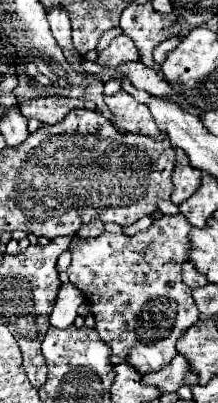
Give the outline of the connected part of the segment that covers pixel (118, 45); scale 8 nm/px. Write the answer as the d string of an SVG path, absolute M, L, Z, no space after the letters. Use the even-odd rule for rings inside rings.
M122 34L122 36L116 36L104 52L100 52L96 62L102 66L114 68L114 66L120 66L126 62L138 62L138 60L140 60L140 56L138 56L134 42L126 34Z

